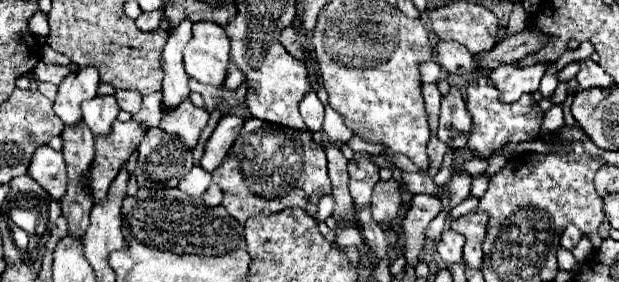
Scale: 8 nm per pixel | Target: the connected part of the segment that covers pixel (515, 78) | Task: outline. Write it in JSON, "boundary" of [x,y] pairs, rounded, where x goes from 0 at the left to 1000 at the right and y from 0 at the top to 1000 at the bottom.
{"boundary":[[[813,227],[793,248],[790,277],[800,298],[800,312],[806,312],[809,355],[819,369],[838,355],[845,333],[868,326],[871,291],[884,241],[887,241],[884,227],[861,227],[848,241],[838,241],[832,227]]]}

